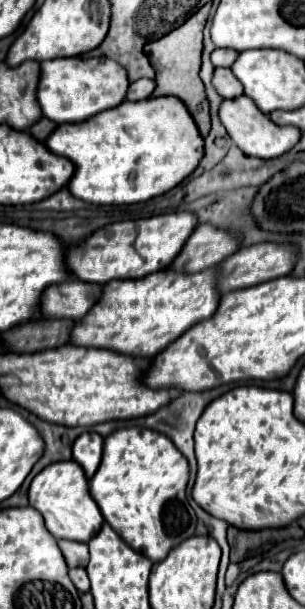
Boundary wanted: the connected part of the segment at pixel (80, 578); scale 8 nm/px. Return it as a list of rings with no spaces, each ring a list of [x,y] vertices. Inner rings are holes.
[[[69,569],[69,577],[71,577],[73,585],[81,593],[87,593],[89,591],[89,577],[87,577],[87,571],[85,569]]]

